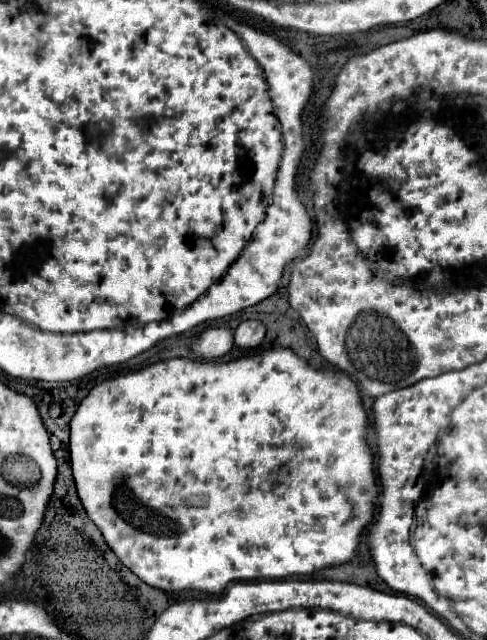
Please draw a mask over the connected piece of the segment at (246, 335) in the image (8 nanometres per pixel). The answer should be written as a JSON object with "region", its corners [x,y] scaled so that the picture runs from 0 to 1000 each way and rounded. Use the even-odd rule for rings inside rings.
{"region":[[[503,500],[483,516],[483,538],[495,544],[532,541],[544,525],[544,506],[532,500]]]}

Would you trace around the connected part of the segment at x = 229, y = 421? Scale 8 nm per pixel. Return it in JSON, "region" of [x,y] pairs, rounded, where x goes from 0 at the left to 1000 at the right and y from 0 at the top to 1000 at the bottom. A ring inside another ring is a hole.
{"region":[[[556,544],[474,566],[409,566],[388,559],[331,563],[195,600],[146,653],[142,703],[162,781],[179,797],[183,813],[207,828],[220,853],[240,866],[253,884],[285,900],[290,909],[339,925],[405,922],[454,928],[478,906],[569,906],[602,897],[622,900],[676,884],[713,881],[729,872],[737,838],[764,817],[774,781],[754,666],[758,653],[737,606],[721,588],[688,578],[651,578],[598,544]]]}

